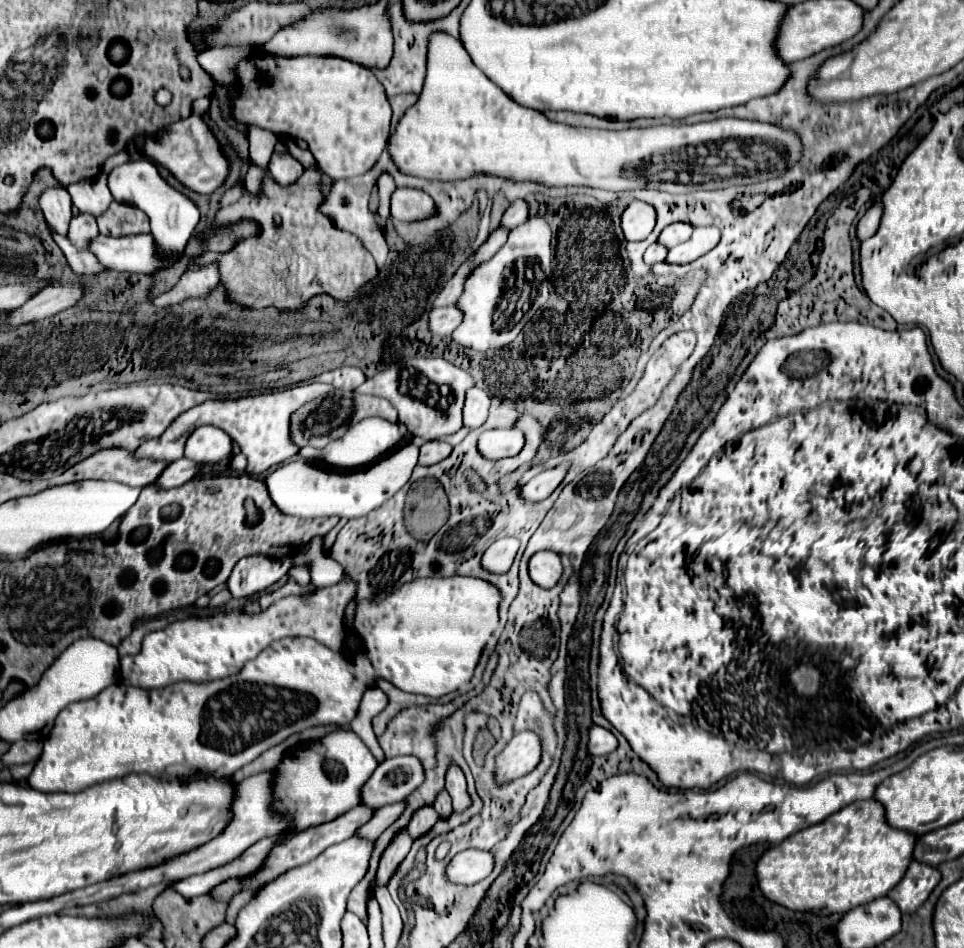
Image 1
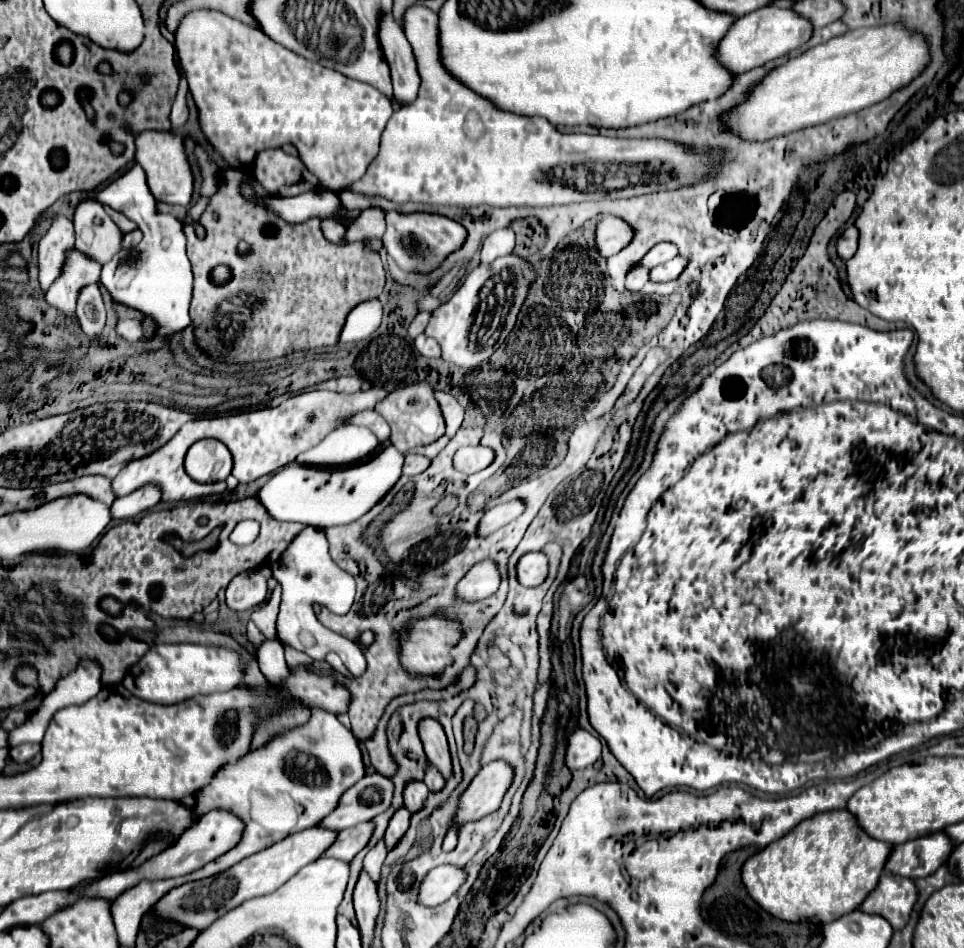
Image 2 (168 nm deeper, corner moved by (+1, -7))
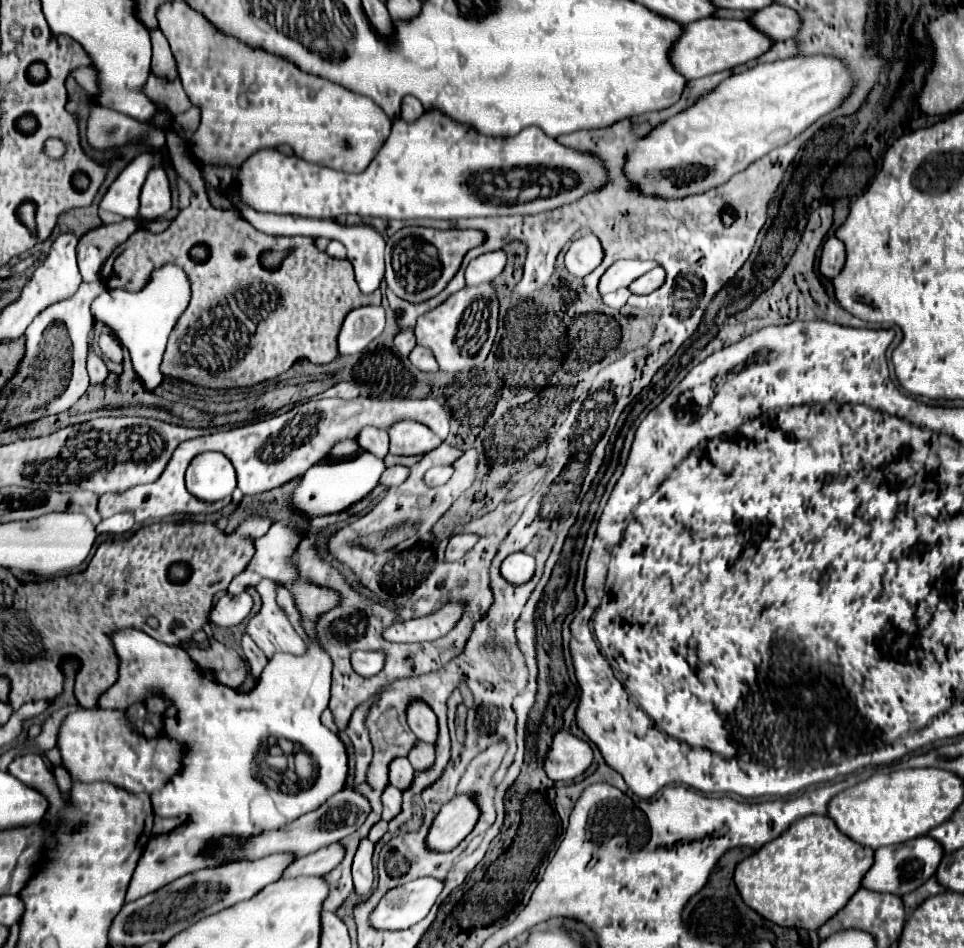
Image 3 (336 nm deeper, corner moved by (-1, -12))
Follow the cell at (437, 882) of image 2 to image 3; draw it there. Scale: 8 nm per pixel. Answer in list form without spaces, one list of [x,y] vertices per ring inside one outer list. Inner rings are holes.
[[[418,878],[390,890],[370,916],[378,930],[404,930],[424,920],[440,896],[444,882],[438,878]]]

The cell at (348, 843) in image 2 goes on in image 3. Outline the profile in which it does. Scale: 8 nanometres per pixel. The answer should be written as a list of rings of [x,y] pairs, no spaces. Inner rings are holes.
[[[334,842],[330,846],[324,846],[318,852],[312,852],[308,856],[302,856],[290,864],[286,870],[284,878],[294,878],[294,876],[324,876],[332,872],[342,860],[344,860],[346,848],[340,842]]]

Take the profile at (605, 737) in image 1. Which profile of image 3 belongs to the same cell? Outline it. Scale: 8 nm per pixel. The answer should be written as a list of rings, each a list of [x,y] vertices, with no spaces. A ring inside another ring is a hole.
[[[568,730],[556,732],[552,740],[552,748],[546,754],[546,774],[552,780],[572,782],[580,778],[592,764],[592,748],[582,738],[574,736]]]

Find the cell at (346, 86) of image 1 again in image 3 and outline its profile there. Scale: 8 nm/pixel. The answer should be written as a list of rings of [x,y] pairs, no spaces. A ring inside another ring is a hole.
[[[184,2],[160,6],[158,22],[176,58],[184,92],[188,94],[190,102],[200,108],[200,126],[190,140],[190,148],[202,164],[232,168],[236,172],[260,148],[278,148],[280,144],[288,144],[294,148],[296,156],[306,162],[334,168],[338,172],[358,174],[374,160],[386,142],[392,120],[368,96],[350,92],[348,88],[342,88],[326,78],[306,74],[284,56],[270,54],[262,48],[242,44],[234,36],[226,36],[204,14],[196,12]]]

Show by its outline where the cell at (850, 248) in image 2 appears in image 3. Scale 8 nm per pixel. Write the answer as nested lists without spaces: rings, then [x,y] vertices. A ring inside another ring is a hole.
[[[830,236],[822,248],[822,258],[820,258],[820,274],[824,278],[834,278],[840,274],[842,266],[846,264],[846,246],[842,240],[836,236]]]

